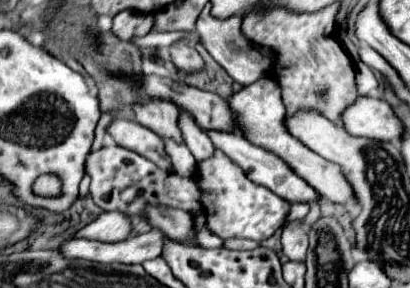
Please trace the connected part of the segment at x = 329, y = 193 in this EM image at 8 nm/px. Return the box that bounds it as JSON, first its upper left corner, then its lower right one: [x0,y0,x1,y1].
[227,77,353,203]

